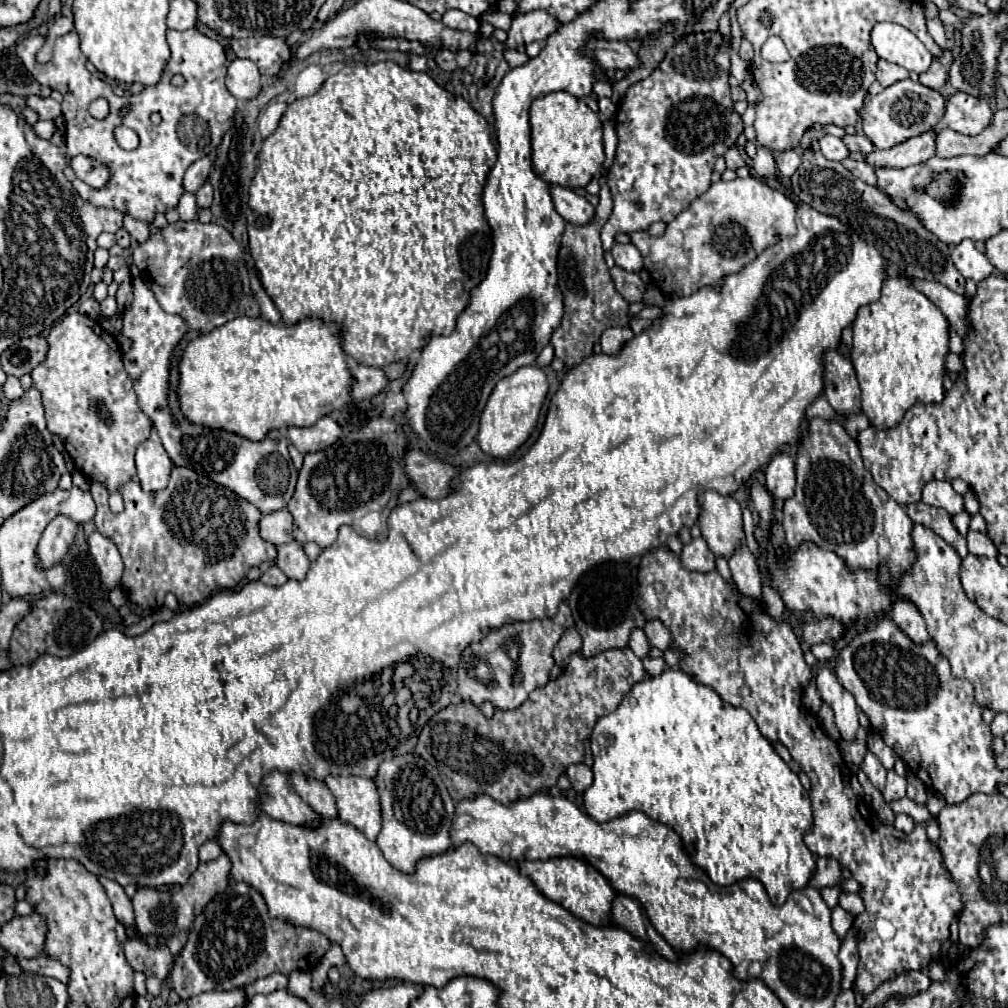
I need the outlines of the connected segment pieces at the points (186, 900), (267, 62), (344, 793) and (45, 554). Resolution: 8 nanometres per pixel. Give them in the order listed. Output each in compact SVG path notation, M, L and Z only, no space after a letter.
M223 853L215 861L199 865L199 869L187 881L187 885L183 885L175 893L139 887L135 897L133 897L137 931L141 935L155 933L155 935L161 935L161 937L179 935L181 931L189 931L191 921L195 919L195 913L199 913L199 909L203 909L203 905L207 905L207 901L211 901L211 897L215 897L215 893L221 893L229 885L229 871L231 871L231 859Z
M249 37L249 39L231 39L231 49L237 57L251 59L261 75L275 77L281 71L281 65L291 59L291 49L285 45L285 39L277 37Z
M329 775L325 779L325 785L337 799L339 819L357 827L371 841L375 841L383 827L381 799L375 781L353 775Z
M57 515L47 529L43 531L41 539L39 539L39 547L37 547L37 557L39 557L39 565L41 567L51 567L57 561L61 561L73 539L77 533L77 523L71 521L67 515Z

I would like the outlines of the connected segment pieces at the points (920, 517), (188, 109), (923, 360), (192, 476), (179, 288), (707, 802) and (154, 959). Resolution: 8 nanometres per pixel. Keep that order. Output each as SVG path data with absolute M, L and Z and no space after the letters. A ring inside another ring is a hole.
M919 501L919 503L909 503L905 507L905 511L913 523L919 523L919 525L931 529L933 533L943 537L951 547L955 547L957 553L961 555L961 559L967 557L967 553L969 553L967 545L965 545L965 541L961 543L961 535L953 529L951 515L945 509L935 509L931 505L923 505Z
M195 27L187 31L167 31L167 43L171 47L171 59L165 65L163 79L155 87L145 87L143 93L131 97L117 97L105 81L93 77L85 67L85 55L79 49L79 37L75 31L59 37L55 41L53 59L45 65L35 61L35 53L43 47L43 35L31 35L23 41L17 41L17 57L23 61L25 69L41 85L49 85L63 95L63 117L65 117L65 143L67 159L75 155L89 155L111 167L111 183L103 189L91 189L83 181L77 181L71 165L65 165L65 177L77 189L83 201L89 201L95 207L115 207L121 213L127 213L135 219L141 219L151 225L155 213L165 213L171 207L179 205L183 189L183 175L191 163L199 157L215 153L231 117L237 109L237 99L225 87L225 73L229 61L225 59L223 47L199 33ZM181 73L185 77L183 87L171 83L173 75ZM95 99L107 99L111 113L105 121L97 121L89 113L89 105ZM127 109L123 117L119 111ZM157 113L161 123L153 123L151 115ZM117 125L127 125L139 135L139 147L125 151L117 147L113 129Z
M889 277L883 283L881 299L859 309L853 323L853 351L851 361L861 385L861 411L877 429L895 427L905 411L917 403L941 403L945 397L945 359L949 353L949 323L941 309L915 289L907 277Z
M175 467L171 471L169 485L163 491L145 493L137 479L131 479L119 491L125 509L121 513L113 513L109 509L109 489L103 483L91 483L91 495L97 503L95 525L99 533L111 537L119 547L119 553L125 563L121 585L125 587L129 599L145 609L163 607L163 599L167 593L173 593L181 605L199 605L217 589L235 589L247 577L247 571L251 567L261 565L265 561L275 561L277 557L277 547L273 543L263 541L259 535L261 511L253 503L241 499L239 495L225 489L223 485L217 485L211 479L197 475L191 469Z
M177 221L169 223L167 227L155 231L147 243L139 245L133 251L135 265L141 269L141 277L147 281L151 291L155 293L159 305L173 315L181 315L191 329L199 331L213 331L227 321L249 315L259 317L259 305L253 301L253 293L249 289L249 277L247 277L247 261L243 257L241 247L235 243L231 233L215 223L203 225L201 221Z
M673 669L663 671L659 677L639 681L623 697L623 701L619 703L619 707L613 713L609 713L609 715L605 715L605 717L601 717L597 721L597 725L595 725L595 729L591 733L591 751L593 751L593 775L595 775L595 781L585 791L583 805L585 805L587 813L589 813L589 817L595 819L597 823L605 823L605 821L621 817L621 815L625 815L629 811L643 811L653 821L659 821L659 823L675 829L681 835L683 843L691 845L695 849L693 851L695 865L701 871L705 871L713 883L727 887L727 885L733 885L733 883L743 881L743 879L757 879L757 881L763 883L763 887L765 887L765 891L767 891L767 895L769 895L773 905L783 905L783 901L789 897L791 891L803 889L809 883L809 879L811 879L811 875L815 871L815 859L813 859L811 851L807 849L807 845L803 843L803 835L811 829L811 823L813 823L811 801L807 799L807 791L801 785L797 773L793 773L789 769L789 765L777 755L773 745L759 733L757 723L753 721L753 717L745 709L725 703L717 695L715 689L699 685L687 673L673 671Z
M127 937L123 943L123 953L127 963L133 971L145 973L147 977L153 975L159 981L165 981L169 975L169 969L173 965L173 955L167 945L147 945L141 937Z

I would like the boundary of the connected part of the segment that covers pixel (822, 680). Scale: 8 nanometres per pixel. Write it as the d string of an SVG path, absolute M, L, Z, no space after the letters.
M819 667L815 671L815 685L821 699L835 711L835 723L839 727L841 738L845 741L855 741L859 721L857 721L857 705L851 693L847 693L843 685L839 685L835 673L827 667Z

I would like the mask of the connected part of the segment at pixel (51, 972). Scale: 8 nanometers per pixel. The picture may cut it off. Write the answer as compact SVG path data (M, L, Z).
M9 957L7 965L5 965L5 973L15 973L15 965L23 971L31 971L31 973L37 973L43 977L59 979L61 983L69 983L69 969L51 957L37 957L31 961L15 961Z

